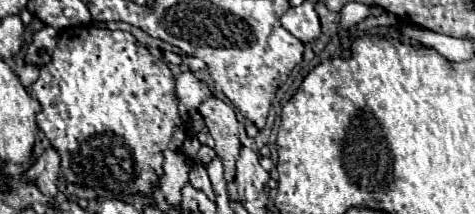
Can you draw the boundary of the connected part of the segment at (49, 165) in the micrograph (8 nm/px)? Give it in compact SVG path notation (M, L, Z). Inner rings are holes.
M47 148L43 156L25 172L27 180L33 180L45 196L57 196L59 180L59 154L55 148Z

